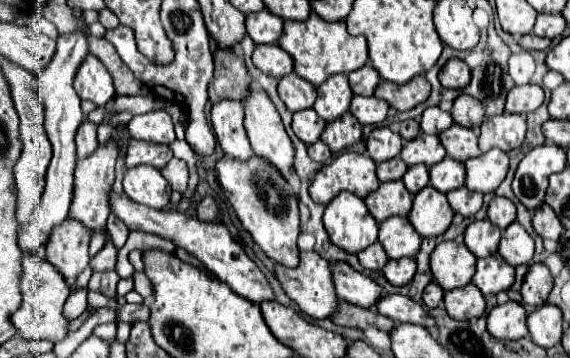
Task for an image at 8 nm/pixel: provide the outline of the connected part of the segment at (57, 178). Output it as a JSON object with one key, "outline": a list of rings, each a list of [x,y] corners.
{"outline":[[[73,32],[67,36],[57,38],[57,50],[55,56],[51,58],[51,64],[45,68],[41,76],[41,94],[43,94],[43,104],[45,104],[45,130],[49,134],[51,146],[53,146],[53,158],[49,164],[47,172],[47,184],[45,184],[45,194],[35,210],[35,220],[19,228],[19,246],[23,252],[41,252],[41,248],[47,244],[51,232],[55,226],[63,224],[67,218],[67,210],[71,206],[73,198],[73,172],[75,172],[75,134],[77,128],[83,124],[85,114],[81,110],[81,98],[73,90],[73,76],[83,58],[89,54],[87,40],[83,32]]]}

